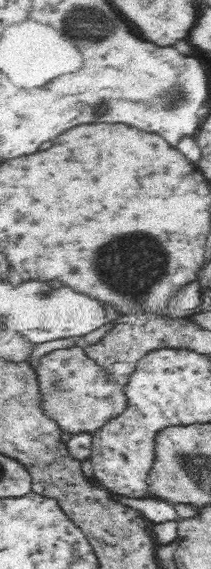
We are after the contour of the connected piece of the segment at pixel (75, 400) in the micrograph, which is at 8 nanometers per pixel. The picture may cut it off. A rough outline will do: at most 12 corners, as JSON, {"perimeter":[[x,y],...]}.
{"perimeter":[[82,344],[36,374],[65,432],[92,433],[124,408],[122,385]]}

